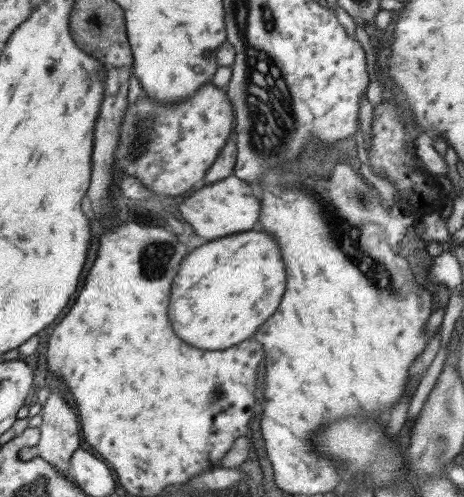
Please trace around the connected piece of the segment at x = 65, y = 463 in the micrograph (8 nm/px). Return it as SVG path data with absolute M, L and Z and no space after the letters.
M55 387L51 391L48 400L44 404L44 408L41 410L41 423L37 430L39 431L40 441L39 446L25 446L21 452L19 452L19 458L23 461L29 461L36 456L41 456L45 460L53 463L65 477L69 477L71 481L75 481L72 476L71 458L75 454L75 450L81 448L81 436L79 436L79 415L77 410L69 404L63 388Z

